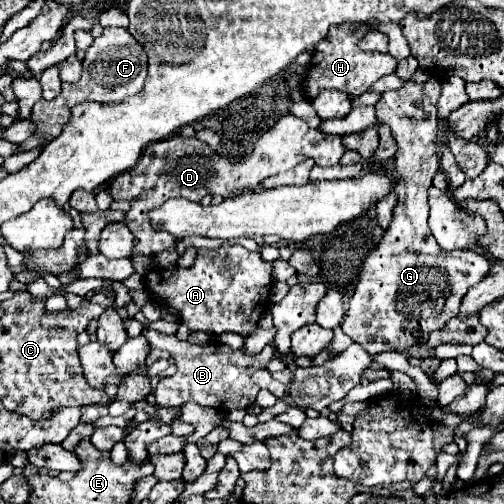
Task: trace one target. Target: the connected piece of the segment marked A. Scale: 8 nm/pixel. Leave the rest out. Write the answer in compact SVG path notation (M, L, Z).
M222 246L218 250L198 250L192 268L152 268L146 276L146 288L154 300L166 302L180 312L182 322L190 330L204 330L212 336L222 332L236 332L240 336L248 336L256 326L262 314L268 310L268 296L272 286L272 264L264 262L258 252L250 252L244 246Z

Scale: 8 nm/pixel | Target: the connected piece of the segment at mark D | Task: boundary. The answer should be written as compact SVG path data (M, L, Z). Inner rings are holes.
M292 114L282 116L270 130L266 130L258 138L254 150L240 160L222 158L216 152L206 154L206 156L174 156L174 146L178 144L178 138L182 138L182 136L174 136L172 140L166 140L162 144L150 144L142 152L138 164L132 170L110 180L108 190L110 190L112 198L130 202L130 212L126 212L126 226L136 236L136 246L132 250L134 254L156 256L162 250L176 248L178 240L170 232L152 230L150 220L148 220L148 212L158 208L160 204L164 204L166 198L190 198L194 202L200 202L200 198L204 198L204 194L238 196L244 190L260 184L264 178L280 174L284 170L290 170L292 166L296 166L298 162L302 162L306 158L314 158L318 166L334 166L346 152L340 136L326 136L326 134L310 128L304 120L300 120ZM154 158L162 160L162 168L154 168Z

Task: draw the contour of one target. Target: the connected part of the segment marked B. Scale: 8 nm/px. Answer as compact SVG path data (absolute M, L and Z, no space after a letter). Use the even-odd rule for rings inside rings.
M146 326L144 336L150 340L152 348L160 348L170 352L170 356L174 358L174 364L178 366L176 374L160 378L154 398L158 402L158 406L164 408L182 408L182 404L186 404L188 400L194 400L200 406L208 406L208 408L216 408L216 412L230 412L230 410L246 410L256 402L256 394L258 394L258 386L252 382L252 376L256 370L266 368L266 364L276 356L276 346L268 344L262 348L262 352L258 354L246 354L244 348L230 348L226 344L218 344L218 342L208 342L208 344L190 344L184 340L178 340L176 336L166 336L160 334L156 330L152 330L150 326Z

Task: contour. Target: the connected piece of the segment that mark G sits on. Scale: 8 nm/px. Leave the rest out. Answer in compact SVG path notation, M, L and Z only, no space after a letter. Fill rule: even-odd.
M430 78L426 82L406 82L400 90L384 92L376 102L376 120L380 124L388 124L398 142L396 152L396 196L398 204L394 208L392 224L384 232L380 244L366 256L360 272L360 280L356 284L354 296L350 298L348 316L342 322L342 330L354 342L362 344L368 354L378 352L398 352L406 350L412 344L422 344L428 340L428 334L440 330L452 316L458 316L464 294L488 276L490 260L482 254L468 250L442 250L428 228L428 188L432 186L434 174L440 170L438 158L438 98L440 98L440 82Z

